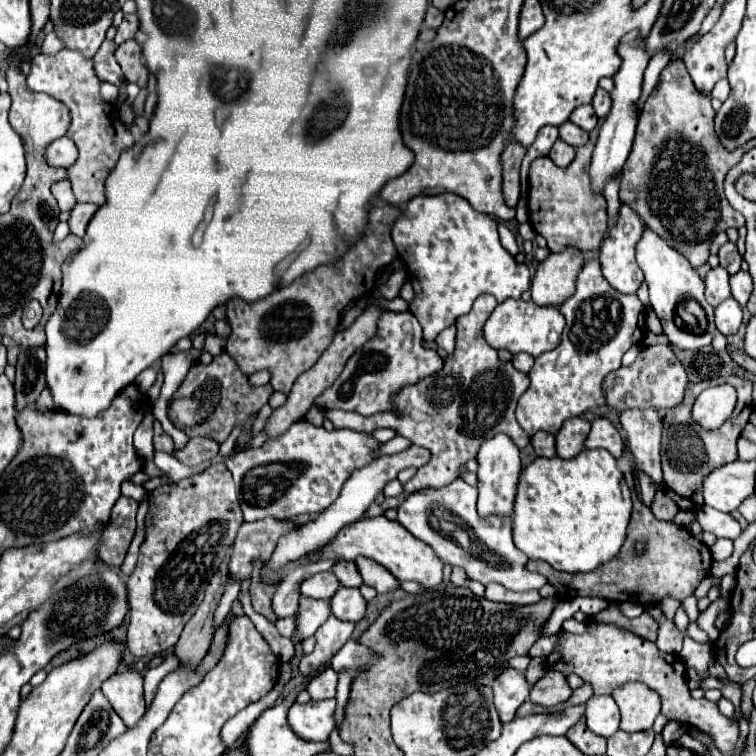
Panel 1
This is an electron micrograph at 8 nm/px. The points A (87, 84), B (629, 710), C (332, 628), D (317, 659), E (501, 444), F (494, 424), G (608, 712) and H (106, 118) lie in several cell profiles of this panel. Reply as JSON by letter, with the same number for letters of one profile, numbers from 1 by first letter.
{"A":1,"B":2,"C":3,"D":3,"E":4,"F":5,"G":6,"H":1}

